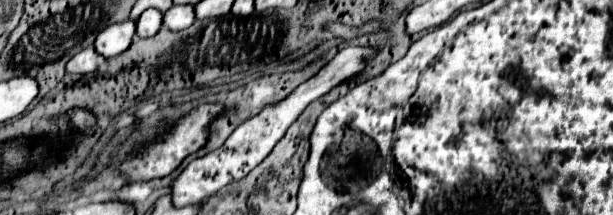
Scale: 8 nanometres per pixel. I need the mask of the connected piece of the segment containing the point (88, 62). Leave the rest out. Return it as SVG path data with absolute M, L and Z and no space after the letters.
M86 48L82 52L78 52L68 64L66 70L72 74L90 74L98 68L98 54L94 48Z

